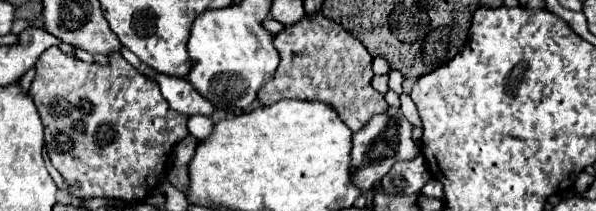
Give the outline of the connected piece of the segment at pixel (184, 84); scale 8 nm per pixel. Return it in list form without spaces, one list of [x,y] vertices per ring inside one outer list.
[[[123,47],[123,51],[121,51],[121,55],[123,55],[137,71],[141,71],[143,75],[147,75],[147,77],[151,77],[151,79],[155,79],[155,81],[159,83],[161,93],[163,93],[163,97],[167,99],[167,103],[171,105],[171,109],[175,109],[175,111],[179,111],[179,113],[183,113],[183,115],[187,115],[187,117],[193,117],[193,115],[211,115],[211,113],[213,113],[215,107],[213,107],[205,97],[201,97],[201,95],[193,89],[193,85],[191,85],[187,79],[169,77],[169,75],[161,75],[161,73],[153,71],[151,67],[143,65],[143,63],[141,63],[129,49],[125,49],[125,47]]]

